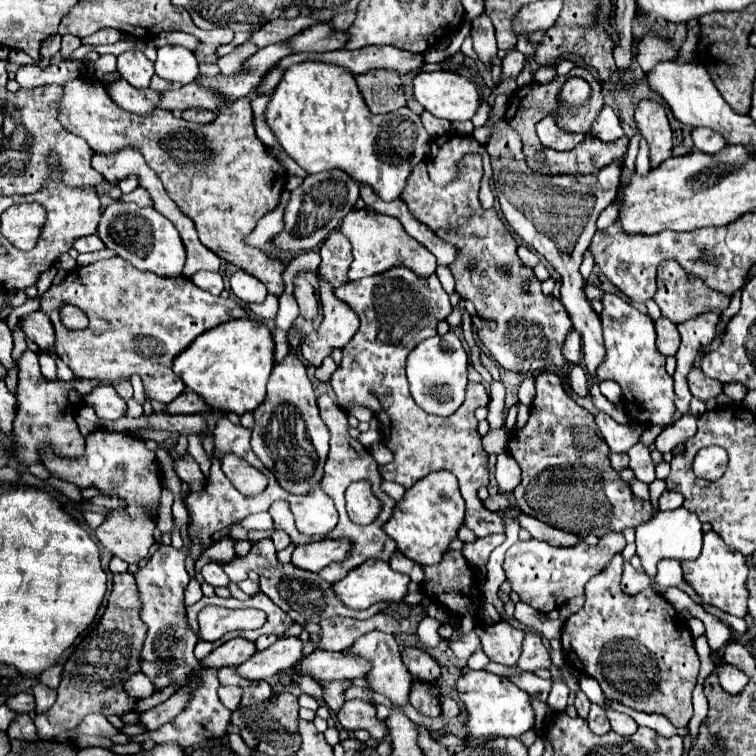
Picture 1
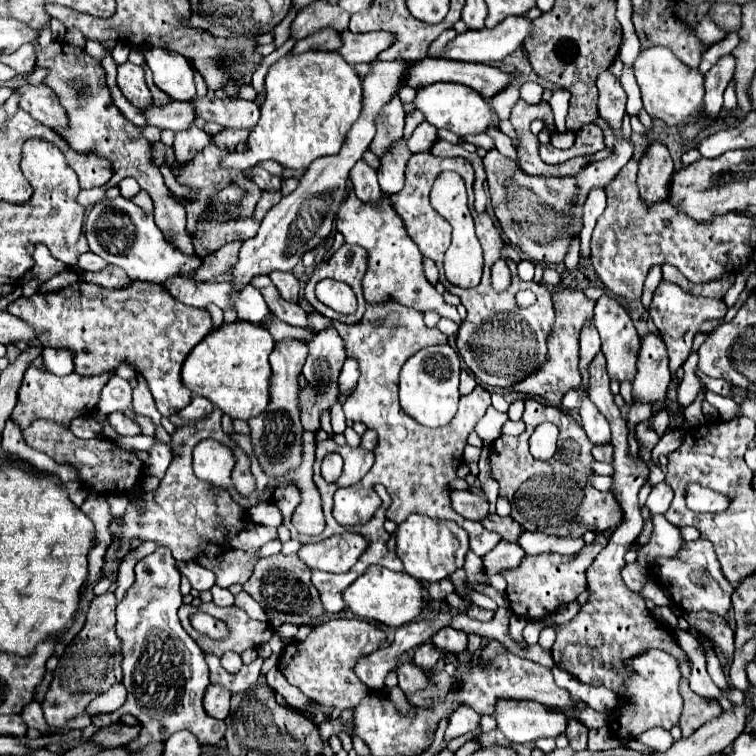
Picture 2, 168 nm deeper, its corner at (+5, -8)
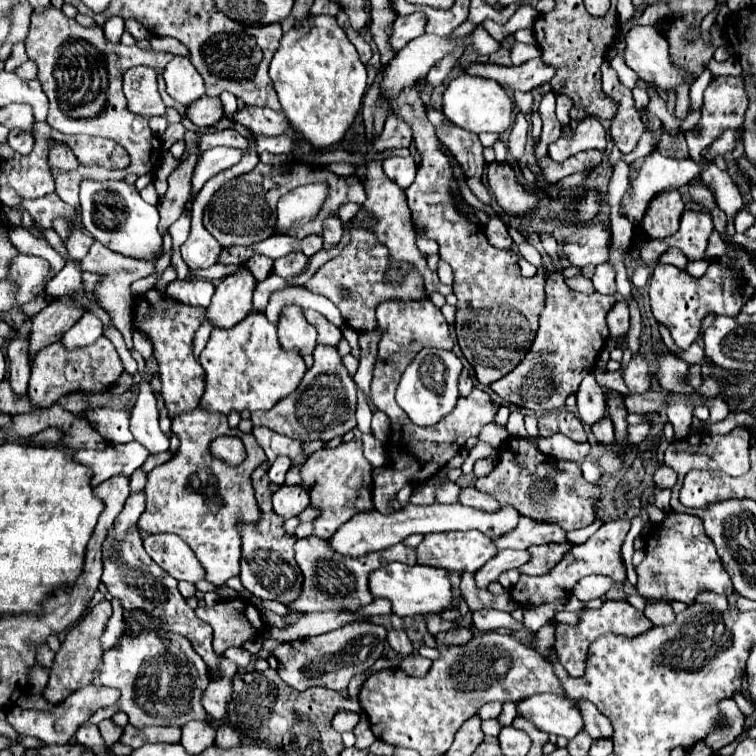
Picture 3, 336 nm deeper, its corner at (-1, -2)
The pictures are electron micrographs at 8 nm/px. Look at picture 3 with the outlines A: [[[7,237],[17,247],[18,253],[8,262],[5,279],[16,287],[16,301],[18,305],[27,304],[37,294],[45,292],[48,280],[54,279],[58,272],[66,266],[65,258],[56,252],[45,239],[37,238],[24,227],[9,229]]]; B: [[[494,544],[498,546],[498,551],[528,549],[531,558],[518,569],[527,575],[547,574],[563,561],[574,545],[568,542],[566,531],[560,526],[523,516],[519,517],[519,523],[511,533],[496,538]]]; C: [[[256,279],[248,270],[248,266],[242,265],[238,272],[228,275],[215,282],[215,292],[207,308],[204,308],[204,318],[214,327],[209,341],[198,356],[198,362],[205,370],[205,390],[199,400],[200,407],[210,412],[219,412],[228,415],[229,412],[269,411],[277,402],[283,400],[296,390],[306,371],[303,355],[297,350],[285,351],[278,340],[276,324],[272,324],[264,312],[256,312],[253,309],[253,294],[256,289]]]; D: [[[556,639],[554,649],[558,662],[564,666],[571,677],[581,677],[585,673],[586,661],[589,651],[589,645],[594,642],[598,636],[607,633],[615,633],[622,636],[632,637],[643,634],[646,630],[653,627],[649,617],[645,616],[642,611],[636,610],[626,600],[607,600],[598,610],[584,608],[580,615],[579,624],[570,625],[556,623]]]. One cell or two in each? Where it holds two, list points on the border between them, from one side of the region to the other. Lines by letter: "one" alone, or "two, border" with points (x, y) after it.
A: two, border (18, 253), (25, 251), (42, 257), (49, 266), (48, 279)
B: two, border (567, 542), (536, 544), (527, 548)
C: two, border (253, 311), (229, 328), (214, 329)
D: one

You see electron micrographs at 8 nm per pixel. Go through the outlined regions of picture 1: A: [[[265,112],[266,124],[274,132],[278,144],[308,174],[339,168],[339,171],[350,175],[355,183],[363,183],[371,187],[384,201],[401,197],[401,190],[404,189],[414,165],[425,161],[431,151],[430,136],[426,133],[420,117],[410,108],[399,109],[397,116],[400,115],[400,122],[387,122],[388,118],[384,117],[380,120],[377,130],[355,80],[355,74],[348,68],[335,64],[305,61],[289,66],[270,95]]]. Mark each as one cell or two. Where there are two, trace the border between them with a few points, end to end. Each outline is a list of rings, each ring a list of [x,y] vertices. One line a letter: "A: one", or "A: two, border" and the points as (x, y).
A: one

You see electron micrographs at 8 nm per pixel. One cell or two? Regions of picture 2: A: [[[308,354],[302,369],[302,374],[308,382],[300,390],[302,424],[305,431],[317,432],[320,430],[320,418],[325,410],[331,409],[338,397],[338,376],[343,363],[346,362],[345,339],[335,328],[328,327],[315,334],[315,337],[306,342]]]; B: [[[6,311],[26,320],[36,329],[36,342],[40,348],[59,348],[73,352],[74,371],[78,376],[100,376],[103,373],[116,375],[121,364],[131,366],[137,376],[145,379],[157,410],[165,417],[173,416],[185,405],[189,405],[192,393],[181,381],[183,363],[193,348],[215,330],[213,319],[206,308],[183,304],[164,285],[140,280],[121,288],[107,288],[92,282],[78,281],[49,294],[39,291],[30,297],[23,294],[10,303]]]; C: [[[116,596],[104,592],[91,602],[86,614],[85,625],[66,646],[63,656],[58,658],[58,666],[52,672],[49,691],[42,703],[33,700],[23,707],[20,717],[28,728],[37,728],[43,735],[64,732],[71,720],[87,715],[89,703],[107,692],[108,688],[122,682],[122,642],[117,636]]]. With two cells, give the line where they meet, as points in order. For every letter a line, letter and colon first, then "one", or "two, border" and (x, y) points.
A: one
B: one
C: two, border (41, 703), (40, 706), (45, 723), (54, 732)

